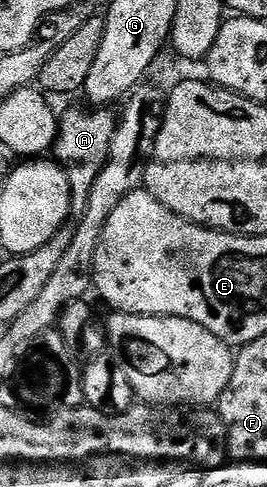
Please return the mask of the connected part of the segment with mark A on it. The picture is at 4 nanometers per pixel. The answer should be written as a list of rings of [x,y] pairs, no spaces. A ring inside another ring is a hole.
[[[85,109],[70,110],[66,115],[63,113],[59,117],[58,138],[52,147],[53,157],[57,159],[62,171],[68,176],[71,211],[78,216],[81,216],[88,204],[88,196],[92,192],[92,184],[96,184],[96,176],[110,158],[110,141],[116,125],[115,115],[110,115],[109,109]]]

